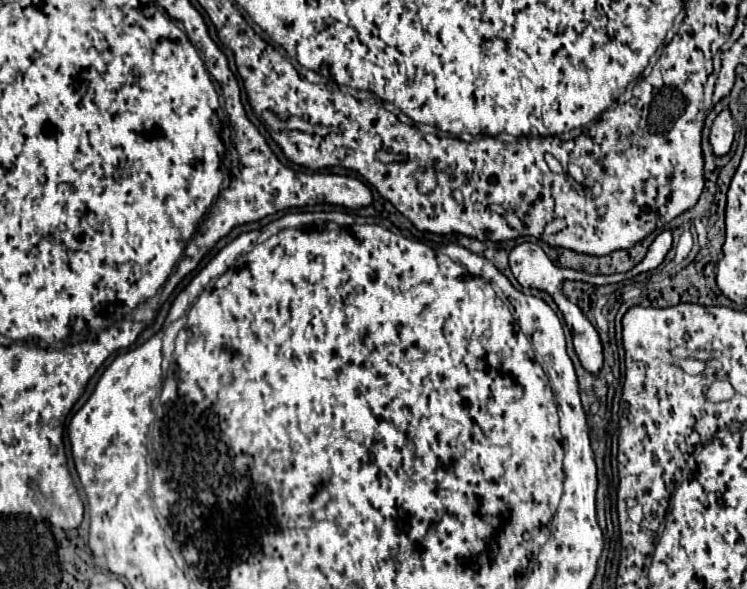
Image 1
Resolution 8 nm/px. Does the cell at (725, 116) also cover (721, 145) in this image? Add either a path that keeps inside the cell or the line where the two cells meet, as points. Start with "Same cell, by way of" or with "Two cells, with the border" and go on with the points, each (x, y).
Same cell, by way of (721, 133)

